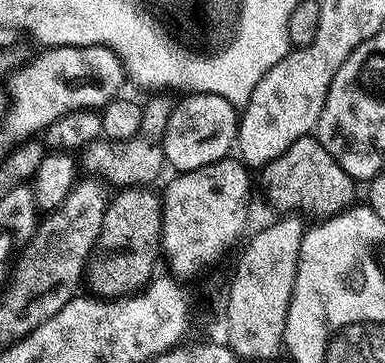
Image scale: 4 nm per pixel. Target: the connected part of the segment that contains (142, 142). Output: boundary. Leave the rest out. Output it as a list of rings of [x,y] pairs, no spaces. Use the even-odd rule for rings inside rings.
[[[159,91],[145,101],[143,105],[143,132],[137,134],[128,141],[109,141],[98,139],[86,146],[85,154],[81,157],[81,165],[88,169],[88,174],[96,175],[106,182],[116,181],[116,186],[130,187],[132,185],[146,186],[155,183],[162,175],[167,165],[167,156],[163,153],[161,138],[165,135],[165,127],[169,127],[169,117],[175,111],[176,102],[171,101],[172,94],[167,91]]]

